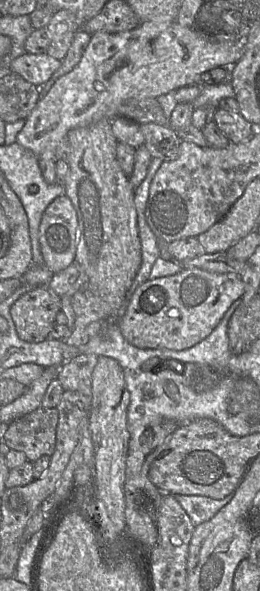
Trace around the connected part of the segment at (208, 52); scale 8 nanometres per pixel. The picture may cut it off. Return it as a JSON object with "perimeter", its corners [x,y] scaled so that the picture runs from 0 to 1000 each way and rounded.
{"perimeter":[[[677,34],[554,36],[515,49],[454,56],[369,54],[350,59],[304,107],[265,124],[227,130],[185,157],[142,173],[100,200],[92,215],[65,227],[62,240],[142,266],[173,257],[200,257],[219,264],[231,245],[273,218],[450,198],[458,179],[496,168],[604,166],[692,147],[738,144],[777,124],[827,113],[896,112],[935,91],[938,69],[804,71]]]}

